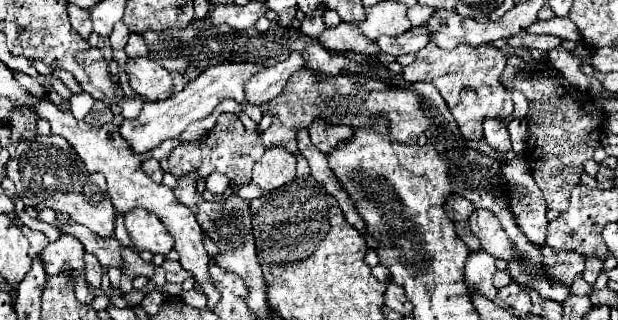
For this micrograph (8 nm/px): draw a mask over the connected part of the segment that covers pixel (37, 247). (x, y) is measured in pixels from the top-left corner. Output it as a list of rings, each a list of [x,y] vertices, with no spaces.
[[[21,227],[21,231],[23,231],[23,235],[29,239],[29,255],[31,257],[37,257],[39,255],[39,251],[49,243],[49,239],[43,235],[43,233],[39,233],[39,231],[33,231],[33,229],[29,229],[29,227]]]

